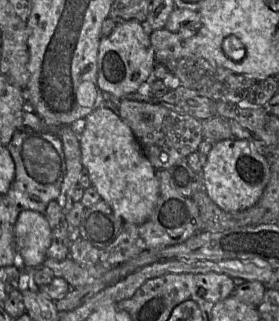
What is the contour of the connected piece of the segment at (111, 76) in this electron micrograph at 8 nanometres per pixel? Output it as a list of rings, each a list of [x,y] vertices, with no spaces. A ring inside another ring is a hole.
[[[137,20],[119,23],[109,35],[100,39],[97,85],[105,95],[122,98],[139,89],[153,71],[156,62],[148,29]]]

